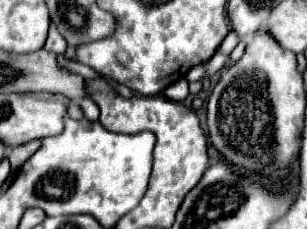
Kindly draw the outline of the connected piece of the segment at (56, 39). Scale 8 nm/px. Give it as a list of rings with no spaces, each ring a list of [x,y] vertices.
[[[54,25],[50,27],[50,33],[48,33],[48,39],[44,43],[44,49],[46,51],[52,51],[56,55],[64,55],[66,53],[66,41],[64,37],[58,33],[58,29],[54,29]]]

